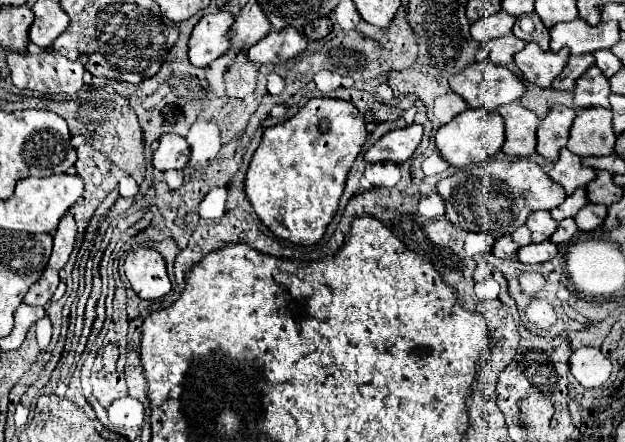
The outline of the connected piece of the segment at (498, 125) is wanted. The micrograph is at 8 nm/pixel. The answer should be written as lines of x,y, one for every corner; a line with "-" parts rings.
466,109
464,113
456,115
448,125
440,127
434,135
436,147
442,153
442,157
456,167
462,167
466,163
484,163
494,153
502,149
504,143
504,121
496,111
486,109

